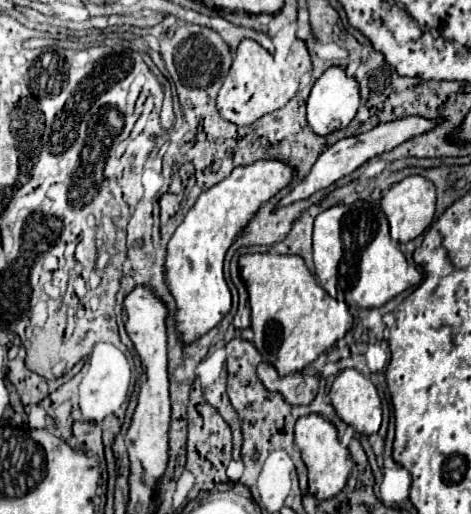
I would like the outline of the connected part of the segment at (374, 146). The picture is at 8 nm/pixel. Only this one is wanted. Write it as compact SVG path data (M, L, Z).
M405 116L403 120L393 120L393 122L387 122L387 124L379 124L375 126L373 130L365 132L365 134L359 134L359 136L351 136L351 138L343 138L339 142L335 142L333 146L327 146L325 152L319 156L319 160L315 162L311 174L293 188L291 194L287 194L277 206L285 206L285 204L291 204L295 200L301 200L301 198L309 198L311 194L315 194L317 190L323 190L323 188L329 188L331 184L335 184L339 178L355 172L359 166L363 166L365 162L385 154L385 152L391 152L393 148L401 146L405 140L411 140L423 132L431 132L431 128L435 128L435 124L441 124L443 118L435 118L435 120L429 120L429 118L423 118L423 116Z

